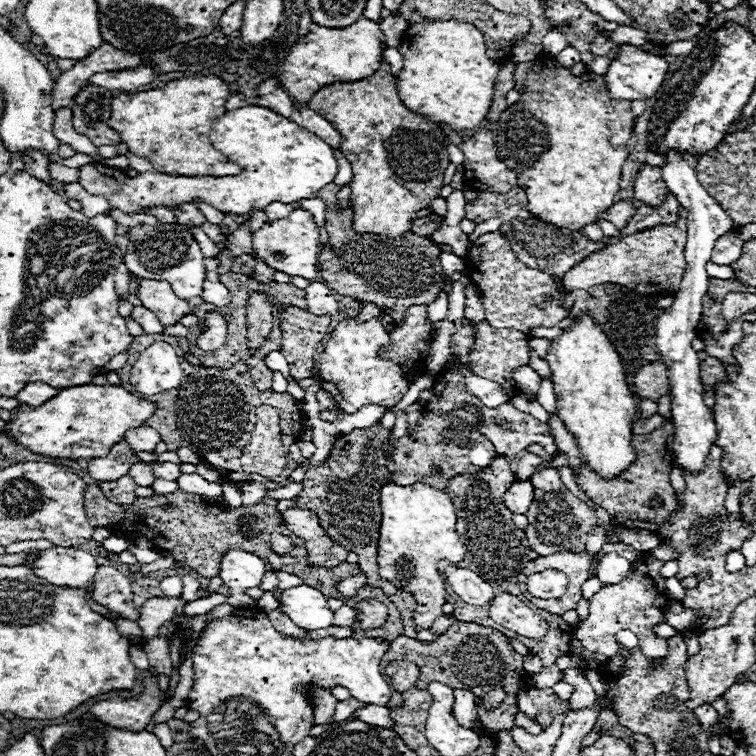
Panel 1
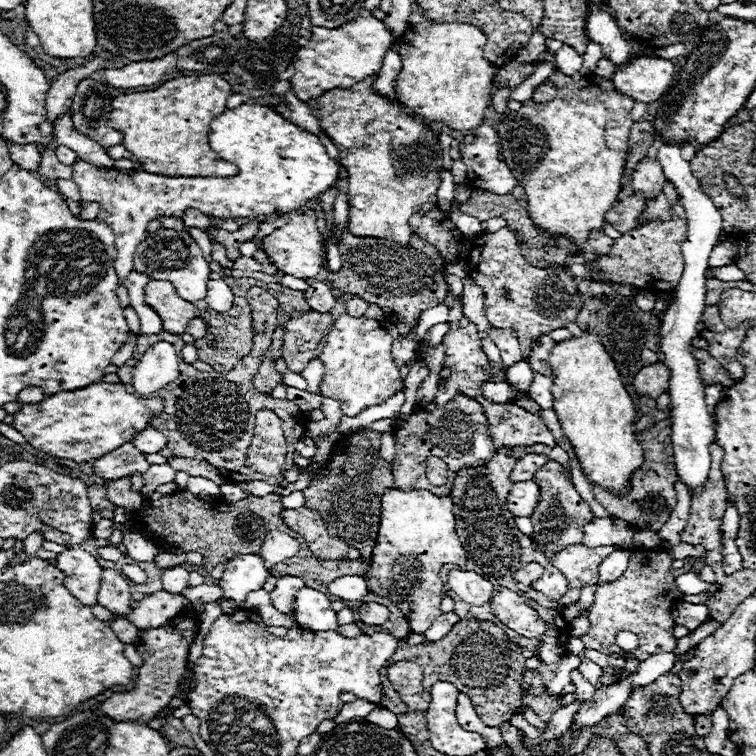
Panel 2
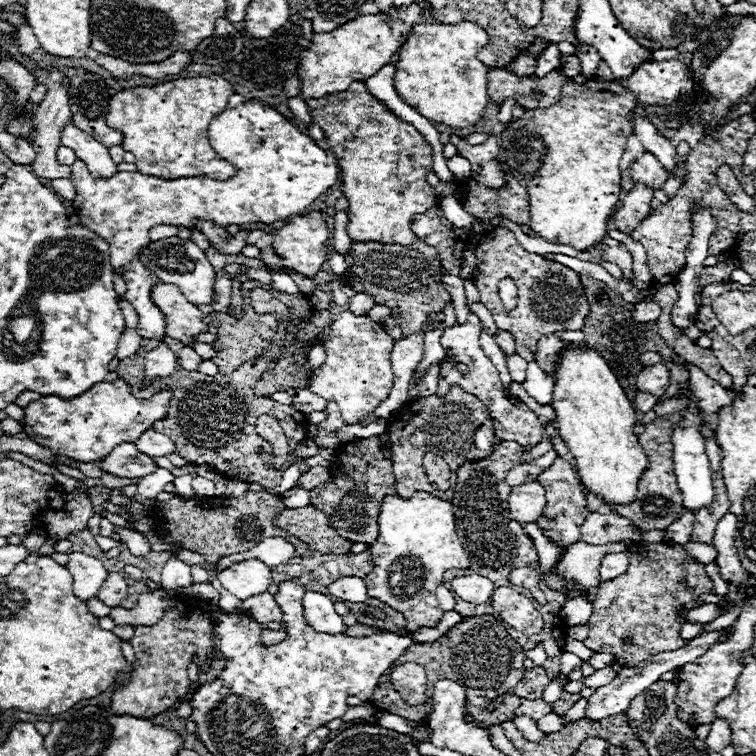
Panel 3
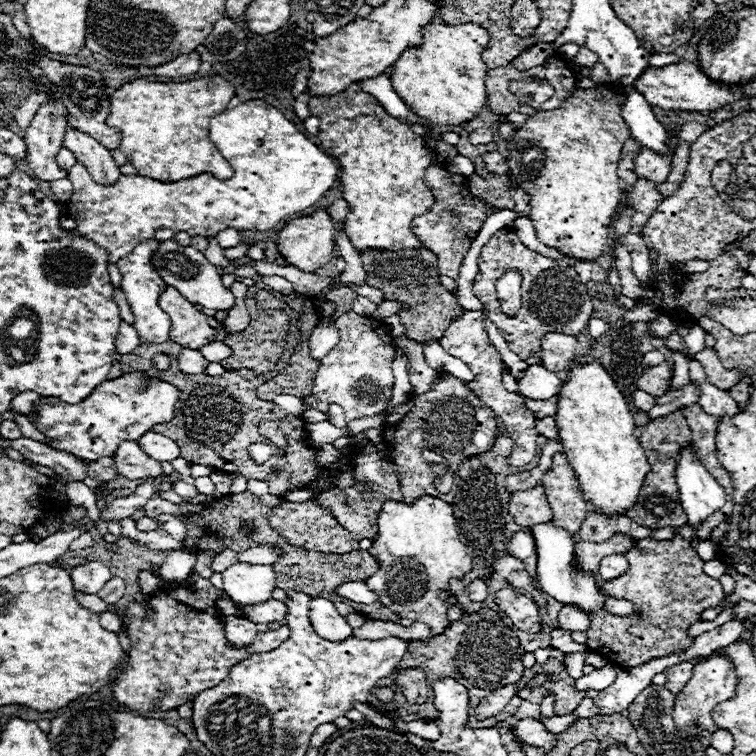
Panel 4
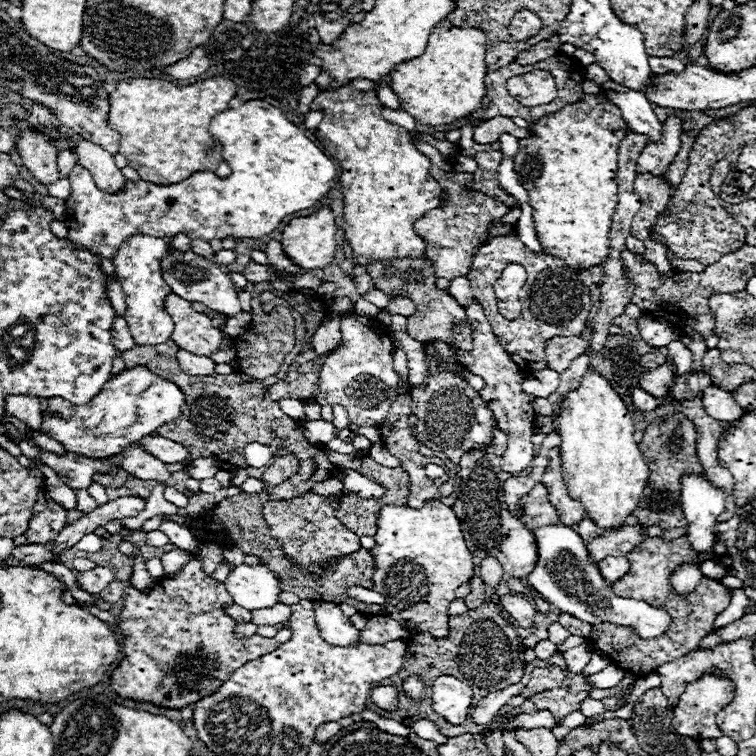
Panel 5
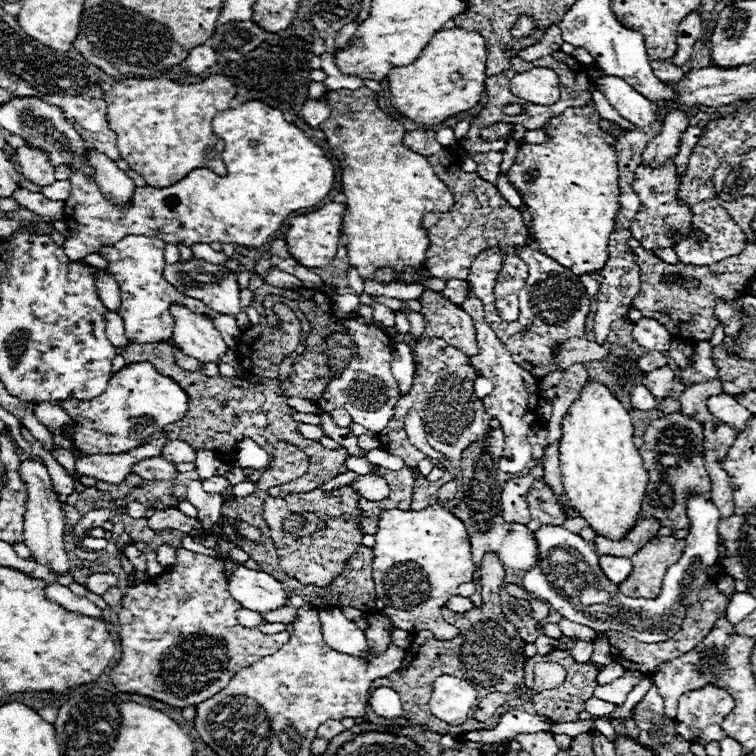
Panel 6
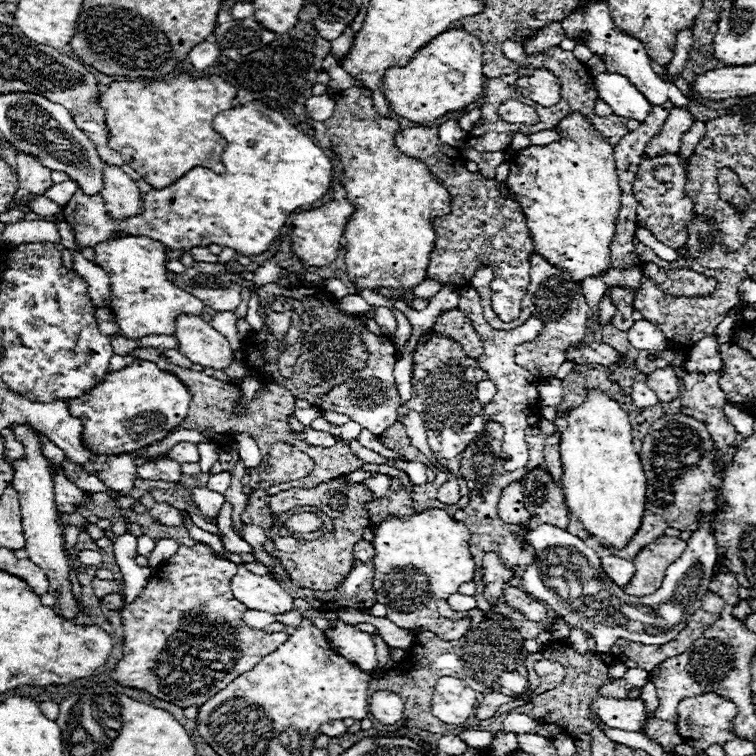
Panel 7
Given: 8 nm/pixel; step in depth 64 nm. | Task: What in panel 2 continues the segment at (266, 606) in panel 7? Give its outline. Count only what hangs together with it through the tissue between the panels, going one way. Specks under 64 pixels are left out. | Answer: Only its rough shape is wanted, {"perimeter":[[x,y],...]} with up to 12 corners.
{"perimeter":[[254,554],[232,556],[220,586],[242,607],[270,572]]}

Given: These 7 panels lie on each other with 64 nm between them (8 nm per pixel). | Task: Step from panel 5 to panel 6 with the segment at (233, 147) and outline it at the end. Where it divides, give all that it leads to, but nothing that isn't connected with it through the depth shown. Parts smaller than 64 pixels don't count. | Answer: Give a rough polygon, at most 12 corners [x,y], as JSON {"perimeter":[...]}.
{"perimeter":[[260,100],[216,114],[198,168],[114,206],[68,178],[68,258],[130,234],[258,248],[332,190],[332,162]]}

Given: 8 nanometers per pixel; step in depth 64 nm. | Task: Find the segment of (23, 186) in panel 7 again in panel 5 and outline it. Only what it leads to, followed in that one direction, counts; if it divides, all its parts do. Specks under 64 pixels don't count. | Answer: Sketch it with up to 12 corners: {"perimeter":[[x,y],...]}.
{"perimeter":[[24,130],[18,154],[42,184],[60,180],[58,146],[38,130]]}

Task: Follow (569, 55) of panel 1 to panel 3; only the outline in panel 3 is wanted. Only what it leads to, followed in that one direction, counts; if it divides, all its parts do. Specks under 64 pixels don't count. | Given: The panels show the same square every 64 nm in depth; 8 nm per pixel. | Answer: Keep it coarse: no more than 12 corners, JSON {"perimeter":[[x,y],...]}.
{"perimeter":[[576,54],[560,56],[560,70],[568,78],[580,74]]}

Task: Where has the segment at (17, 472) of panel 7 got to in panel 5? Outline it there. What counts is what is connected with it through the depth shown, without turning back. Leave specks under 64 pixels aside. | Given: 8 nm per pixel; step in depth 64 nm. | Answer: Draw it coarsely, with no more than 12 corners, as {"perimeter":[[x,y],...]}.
{"perimeter":[[44,488],[34,506],[26,540],[54,540],[66,526],[66,510]]}

